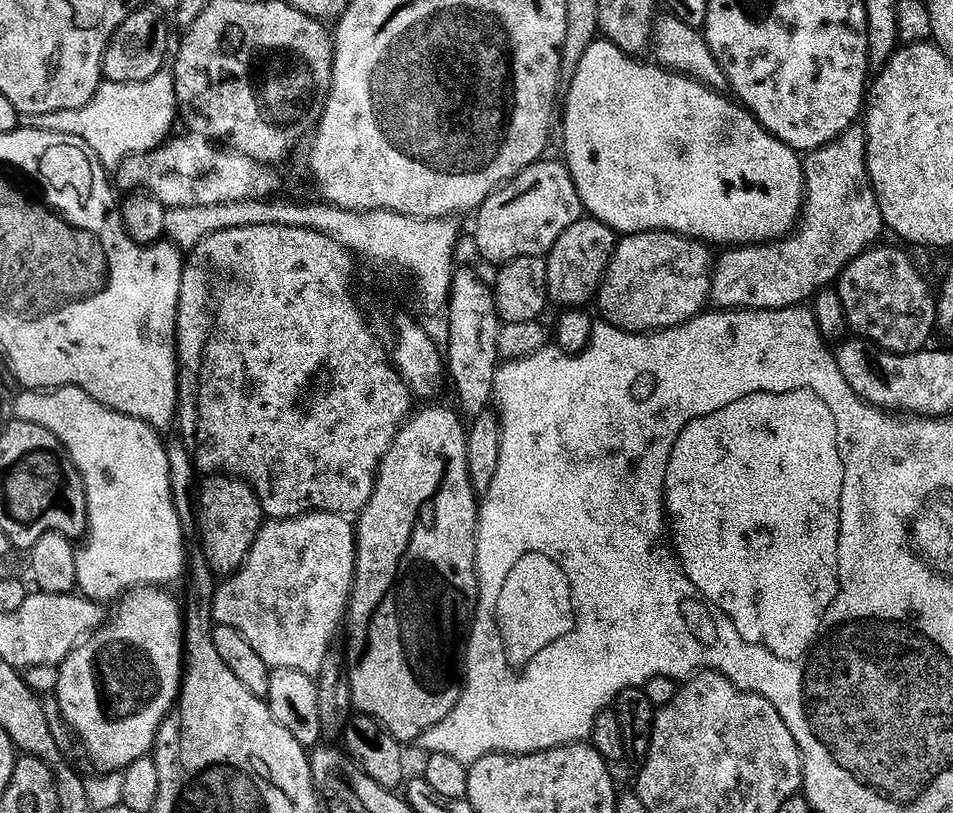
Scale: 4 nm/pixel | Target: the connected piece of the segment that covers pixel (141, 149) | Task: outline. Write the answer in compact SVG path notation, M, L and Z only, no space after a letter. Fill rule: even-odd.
M168 74L129 84L105 83L96 93L96 99L85 108L59 113L58 130L62 134L86 138L101 153L113 152L119 158L153 152L173 139L177 131L176 115L180 112L180 100L176 97L176 88L178 92L177 81Z

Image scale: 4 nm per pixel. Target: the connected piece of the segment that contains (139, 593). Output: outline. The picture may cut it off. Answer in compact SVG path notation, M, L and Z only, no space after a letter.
M153 586L151 588L136 588L127 593L115 605L116 617L109 619L104 627L93 632L81 647L76 648L63 664L59 665L60 677L56 680L56 696L60 699L60 708L64 711L64 716L68 719L68 724L80 735L80 740L84 743L84 748L88 751L88 756L100 767L101 773L119 773L121 770L128 770L134 762L145 759L148 752L156 744L156 739L160 736L160 723L168 716L168 711L177 707L182 696L182 681L186 676L186 652L184 656L184 612L180 609L180 604L168 593L169 589L164 586Z

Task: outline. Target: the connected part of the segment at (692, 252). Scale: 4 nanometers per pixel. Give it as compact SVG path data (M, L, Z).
M661 230L659 232L638 232L635 234L628 234L623 237L616 245L616 253L612 256L612 263L608 266L608 274L606 277L607 287L612 287L612 296L616 299L616 304L620 307L620 312L625 316L626 319L629 320L629 325L635 326L640 330L663 330L668 328L668 322L658 322L658 320L654 320L654 308L652 308L652 304L656 304L656 300L658 298L662 298L666 292L668 292L668 284L672 282L672 284L704 284L706 286L706 295L711 297L712 294L712 277L714 275L714 256L712 260L712 256L708 253L709 245L707 243L701 242L699 239L693 238L687 234L681 234L679 232L670 232L667 230Z

